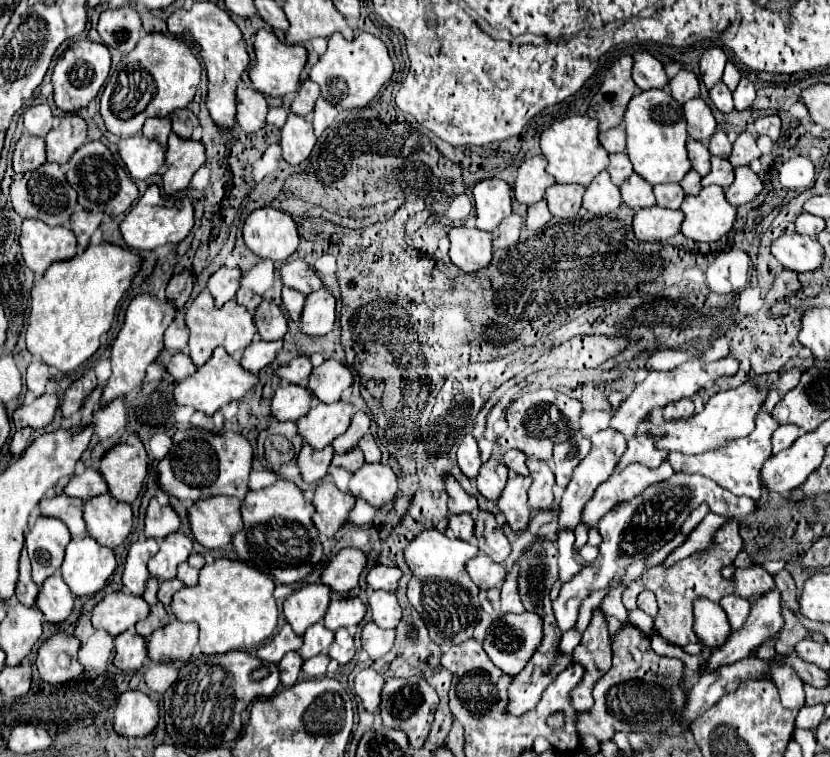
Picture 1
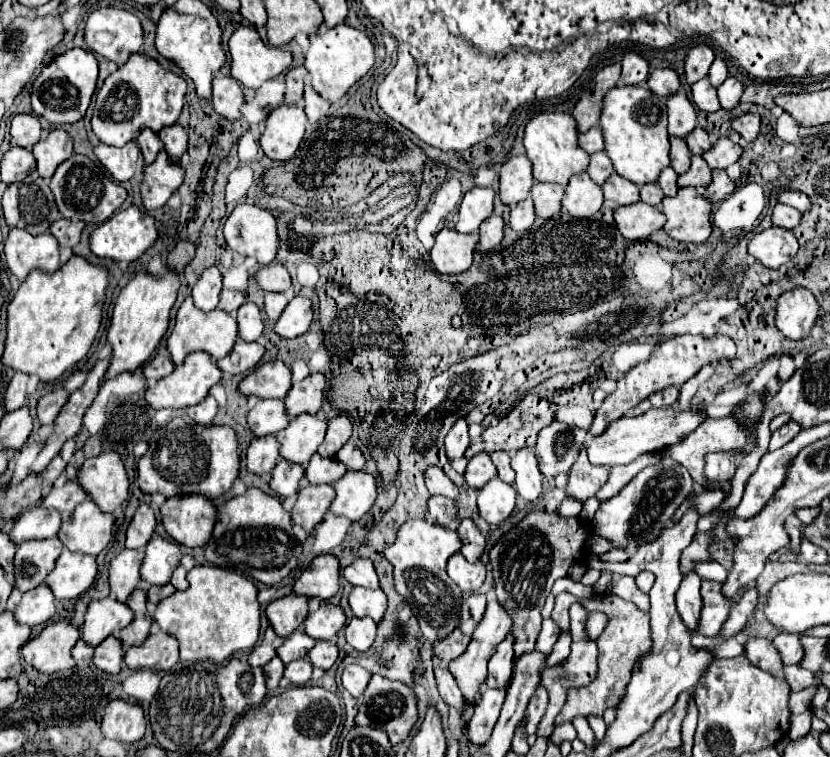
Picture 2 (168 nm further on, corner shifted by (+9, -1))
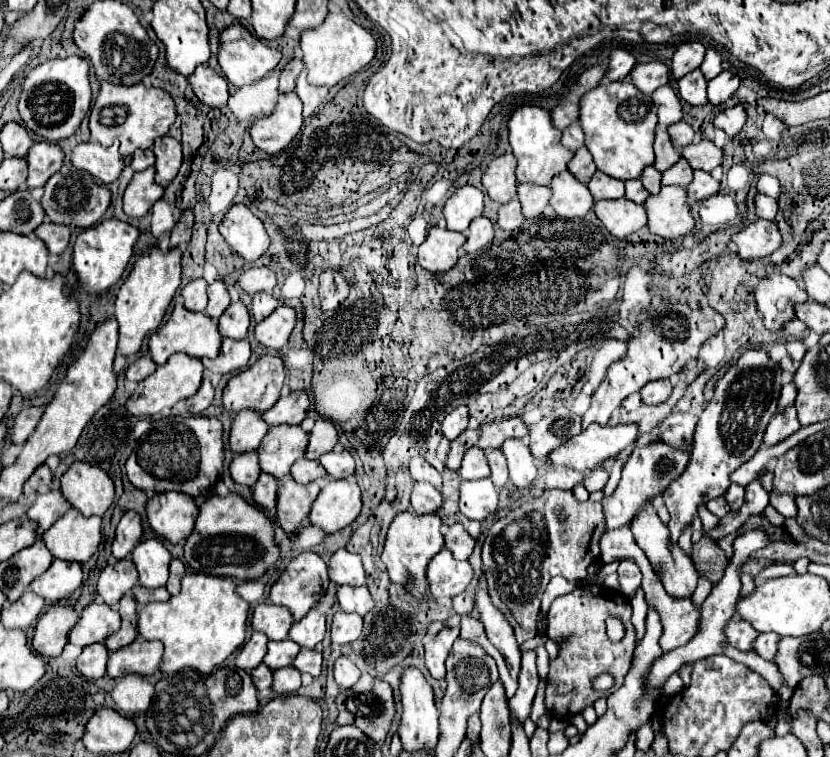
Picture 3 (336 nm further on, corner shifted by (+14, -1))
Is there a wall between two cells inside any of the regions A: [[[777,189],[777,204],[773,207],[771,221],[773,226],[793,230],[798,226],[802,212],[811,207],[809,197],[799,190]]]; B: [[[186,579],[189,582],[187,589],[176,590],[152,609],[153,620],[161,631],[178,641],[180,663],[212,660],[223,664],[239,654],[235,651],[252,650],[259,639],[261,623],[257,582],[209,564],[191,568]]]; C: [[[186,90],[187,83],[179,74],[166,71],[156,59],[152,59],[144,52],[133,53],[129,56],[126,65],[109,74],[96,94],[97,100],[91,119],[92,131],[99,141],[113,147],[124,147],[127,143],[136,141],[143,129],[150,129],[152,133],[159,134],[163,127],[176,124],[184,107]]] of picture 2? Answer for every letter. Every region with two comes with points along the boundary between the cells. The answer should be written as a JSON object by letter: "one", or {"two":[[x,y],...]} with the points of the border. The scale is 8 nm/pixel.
{"A":{"two":[[777,202],[794,206],[801,212]]},"B":"one","C":"one"}

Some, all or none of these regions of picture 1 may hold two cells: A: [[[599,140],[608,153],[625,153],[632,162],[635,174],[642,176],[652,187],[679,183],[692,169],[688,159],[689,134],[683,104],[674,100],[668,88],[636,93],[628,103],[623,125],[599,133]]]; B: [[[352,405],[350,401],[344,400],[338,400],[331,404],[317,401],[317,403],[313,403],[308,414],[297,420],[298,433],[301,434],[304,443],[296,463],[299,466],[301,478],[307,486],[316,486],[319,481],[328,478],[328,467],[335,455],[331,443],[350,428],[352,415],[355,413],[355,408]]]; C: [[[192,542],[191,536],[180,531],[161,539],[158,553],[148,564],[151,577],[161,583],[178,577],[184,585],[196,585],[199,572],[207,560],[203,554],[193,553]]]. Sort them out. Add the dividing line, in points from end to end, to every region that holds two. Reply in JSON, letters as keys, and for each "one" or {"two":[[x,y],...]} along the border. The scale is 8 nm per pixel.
{"A":{"two":[[623,125],[626,135],[625,153]]},"B":{"two":[[304,443],[309,443],[316,448],[330,443]]},"C":{"two":[[193,553],[176,569],[177,576]]}}

